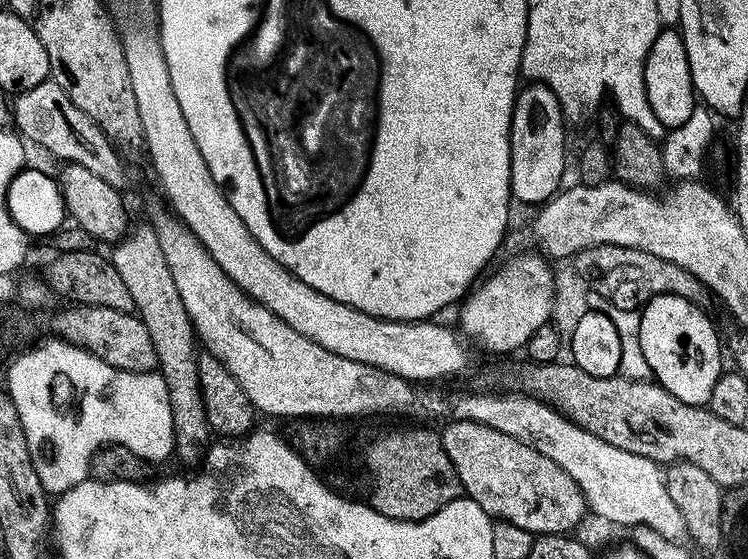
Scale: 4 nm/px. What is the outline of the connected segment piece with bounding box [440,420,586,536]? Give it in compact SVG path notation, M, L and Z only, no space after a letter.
M452 420L449 425L448 429L440 432L440 441L444 443L446 454L450 454L450 462L454 462L454 470L458 470L458 478L467 499L478 502L488 516L522 526L522 530L530 530L540 536L559 536L573 531L571 528L586 513L584 495L574 478L570 478L570 474L558 466L558 462L550 462L550 458L546 458L546 454L538 449L526 446L526 442L518 442L518 438L510 438L510 434L502 434L502 430L494 430L485 424L473 420Z

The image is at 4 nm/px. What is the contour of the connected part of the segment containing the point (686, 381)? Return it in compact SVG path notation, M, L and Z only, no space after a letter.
M655 296L643 305L639 313L641 322L641 348L645 354L646 362L652 371L655 383L665 388L674 398L678 398L687 404L707 405L711 398L711 392L718 382L722 367L720 367L720 348L722 352L722 340L716 337L716 328L708 321L705 309L698 304L691 304L681 296Z

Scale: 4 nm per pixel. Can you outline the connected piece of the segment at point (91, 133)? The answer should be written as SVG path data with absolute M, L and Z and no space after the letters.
M54 79L43 80L33 90L19 93L12 102L12 120L13 116L23 139L34 142L65 163L85 167L107 185L114 186L116 191L127 193L130 176L118 156L117 147L98 125L88 121L85 112L70 100Z

